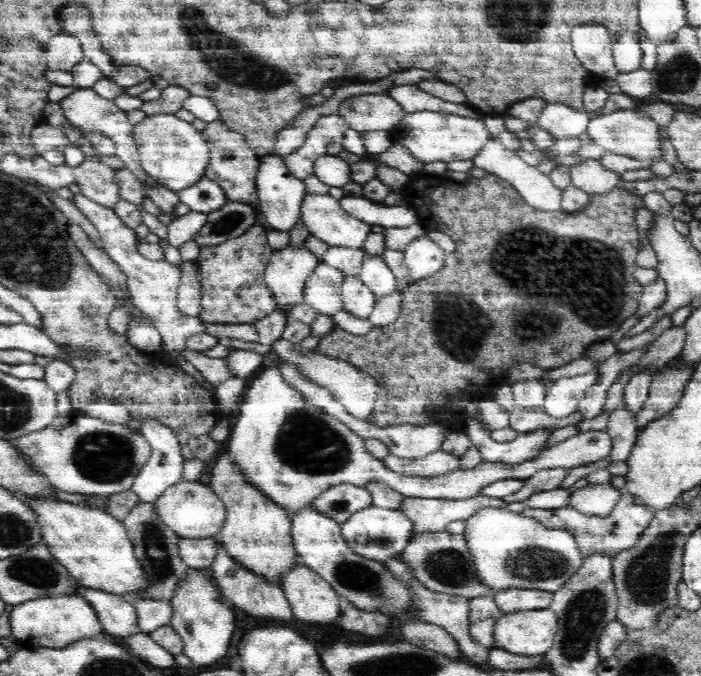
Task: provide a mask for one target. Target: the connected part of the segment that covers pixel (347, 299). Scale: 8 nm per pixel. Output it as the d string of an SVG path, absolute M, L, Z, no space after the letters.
M359 276L344 277L341 295L343 310L354 314L354 317L369 319L377 299Z

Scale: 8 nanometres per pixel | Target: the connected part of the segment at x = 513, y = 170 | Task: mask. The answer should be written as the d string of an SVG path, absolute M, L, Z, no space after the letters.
M490 138L482 147L482 150L474 157L474 165L484 172L494 174L506 180L523 197L527 204L543 212L554 212L561 209L563 191L556 188L556 184L549 176L543 174L537 167L528 165L517 152L504 148L504 145L497 138Z

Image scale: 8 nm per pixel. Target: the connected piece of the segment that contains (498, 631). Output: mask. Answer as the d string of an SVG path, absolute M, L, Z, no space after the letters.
M553 610L514 611L503 614L495 623L495 648L518 655L544 655L553 648L557 616Z

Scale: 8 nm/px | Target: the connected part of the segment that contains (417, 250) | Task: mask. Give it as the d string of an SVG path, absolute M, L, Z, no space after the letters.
M429 237L416 238L404 252L409 278L417 281L438 272L445 263L445 252Z

